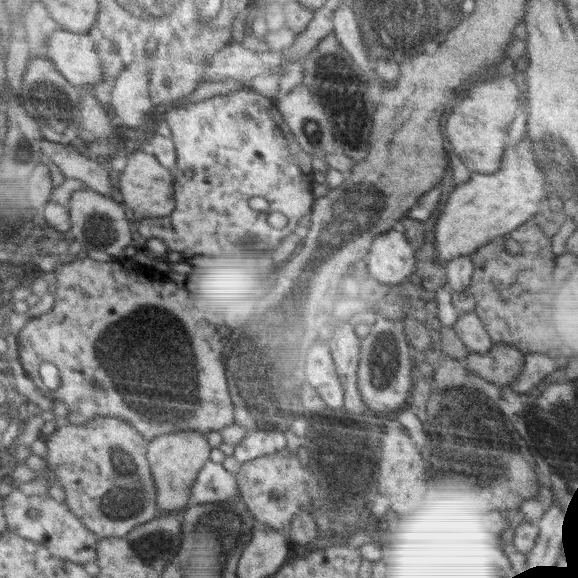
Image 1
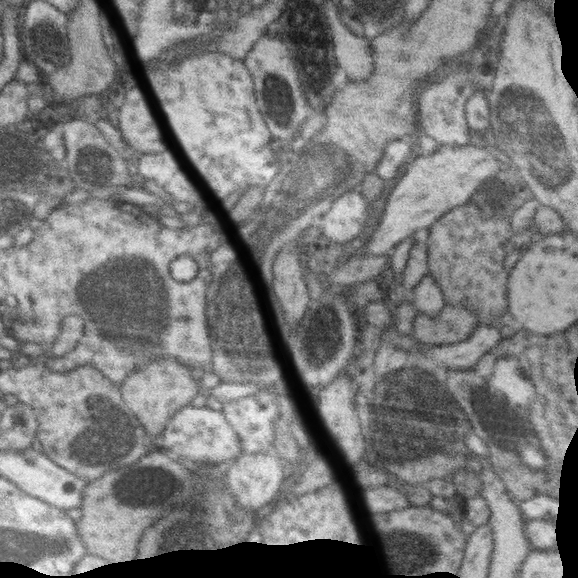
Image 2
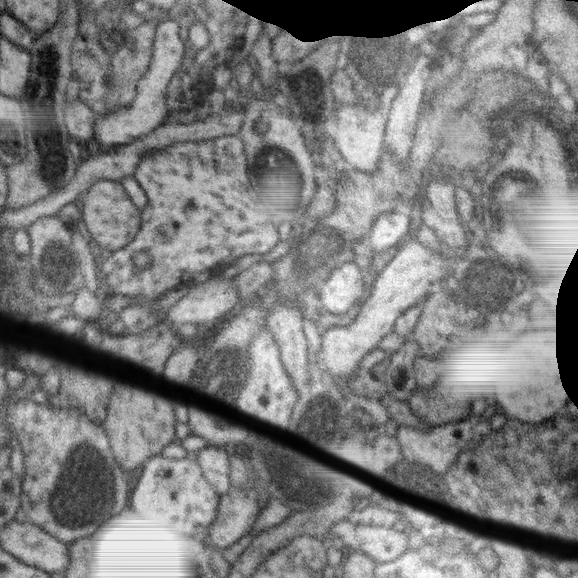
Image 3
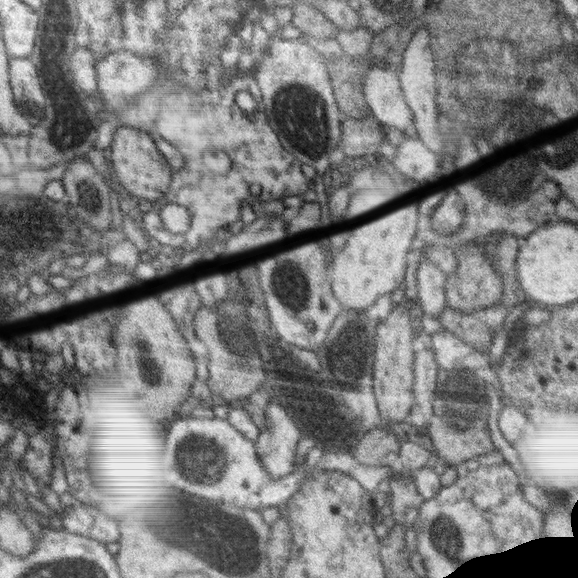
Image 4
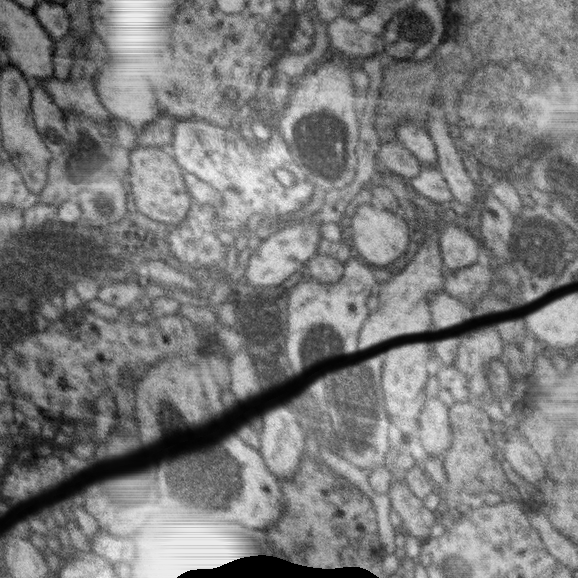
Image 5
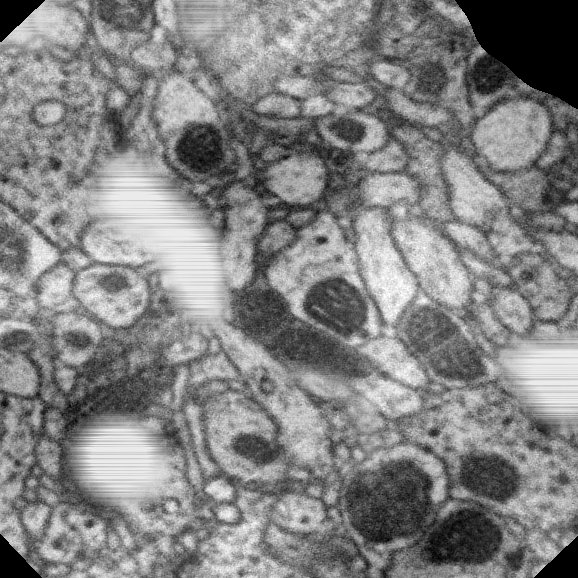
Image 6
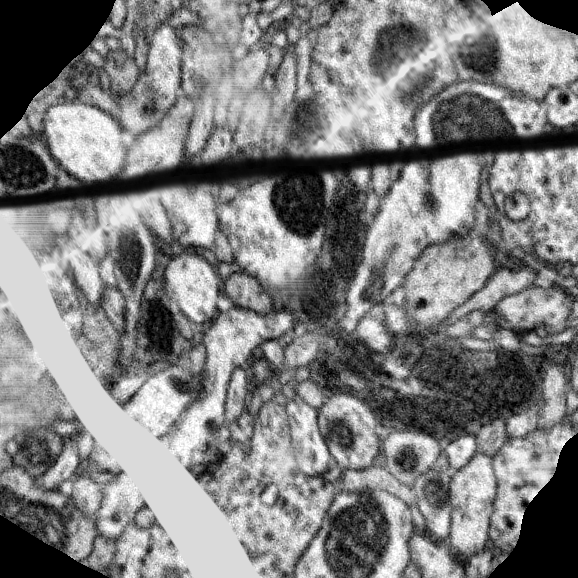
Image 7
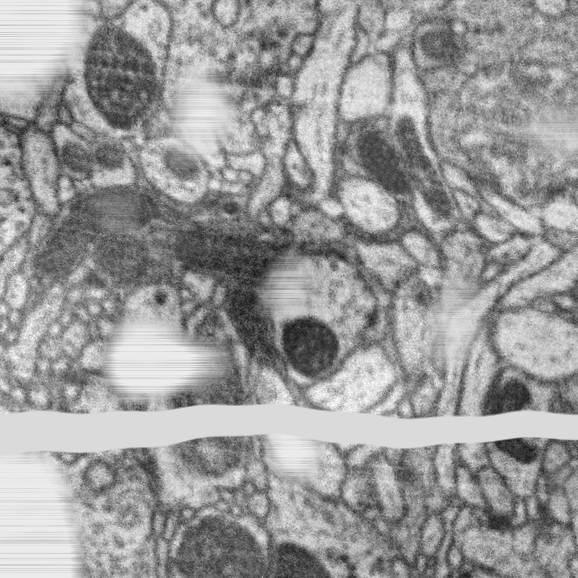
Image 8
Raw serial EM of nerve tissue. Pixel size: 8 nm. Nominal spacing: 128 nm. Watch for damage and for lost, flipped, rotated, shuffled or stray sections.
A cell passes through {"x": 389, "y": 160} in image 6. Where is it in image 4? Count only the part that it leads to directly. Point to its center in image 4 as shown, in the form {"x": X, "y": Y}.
{"x": 449, "y": 217}

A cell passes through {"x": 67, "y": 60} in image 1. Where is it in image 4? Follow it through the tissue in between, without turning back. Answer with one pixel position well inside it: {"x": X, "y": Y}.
{"x": 20, "y": 25}

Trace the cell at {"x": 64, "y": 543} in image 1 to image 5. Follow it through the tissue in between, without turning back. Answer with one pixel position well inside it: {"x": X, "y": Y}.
{"x": 117, "y": 550}

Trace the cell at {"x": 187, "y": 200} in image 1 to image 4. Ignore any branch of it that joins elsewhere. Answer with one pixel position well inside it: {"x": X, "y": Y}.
{"x": 191, "y": 121}

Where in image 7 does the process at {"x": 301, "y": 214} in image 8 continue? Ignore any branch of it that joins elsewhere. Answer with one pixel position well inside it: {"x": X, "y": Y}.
{"x": 244, "y": 290}

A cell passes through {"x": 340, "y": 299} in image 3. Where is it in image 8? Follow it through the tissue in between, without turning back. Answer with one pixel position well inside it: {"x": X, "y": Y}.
{"x": 367, "y": 204}

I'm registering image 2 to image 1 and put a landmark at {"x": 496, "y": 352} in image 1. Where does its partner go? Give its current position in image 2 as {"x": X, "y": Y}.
{"x": 447, "y": 323}

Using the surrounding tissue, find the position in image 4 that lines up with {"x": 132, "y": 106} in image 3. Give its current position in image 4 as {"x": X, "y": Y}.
{"x": 147, "y": 54}

